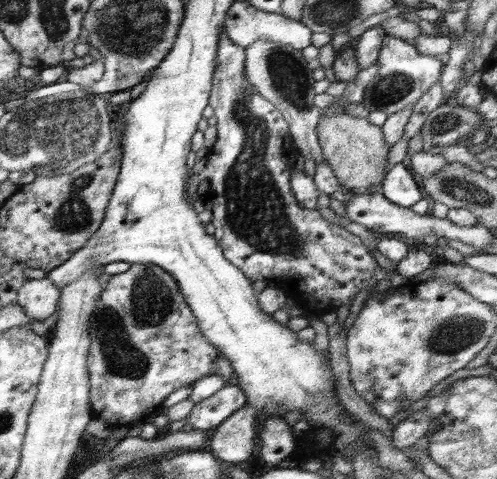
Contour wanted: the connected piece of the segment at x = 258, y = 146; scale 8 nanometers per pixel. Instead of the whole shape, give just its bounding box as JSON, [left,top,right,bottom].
[189,31,418,313]

